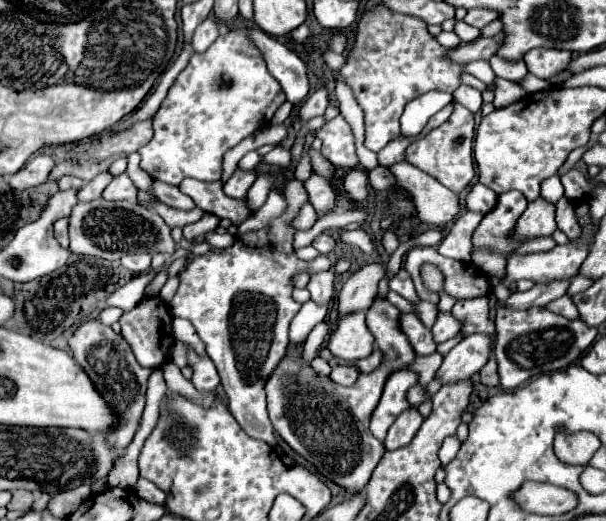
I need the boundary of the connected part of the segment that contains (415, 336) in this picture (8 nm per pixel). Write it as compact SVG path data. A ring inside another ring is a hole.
M406 313L402 319L400 319L400 327L402 331L408 335L410 339L410 345L416 353L420 355L430 355L436 351L438 343L434 341L432 337L432 331L414 315L414 313Z

